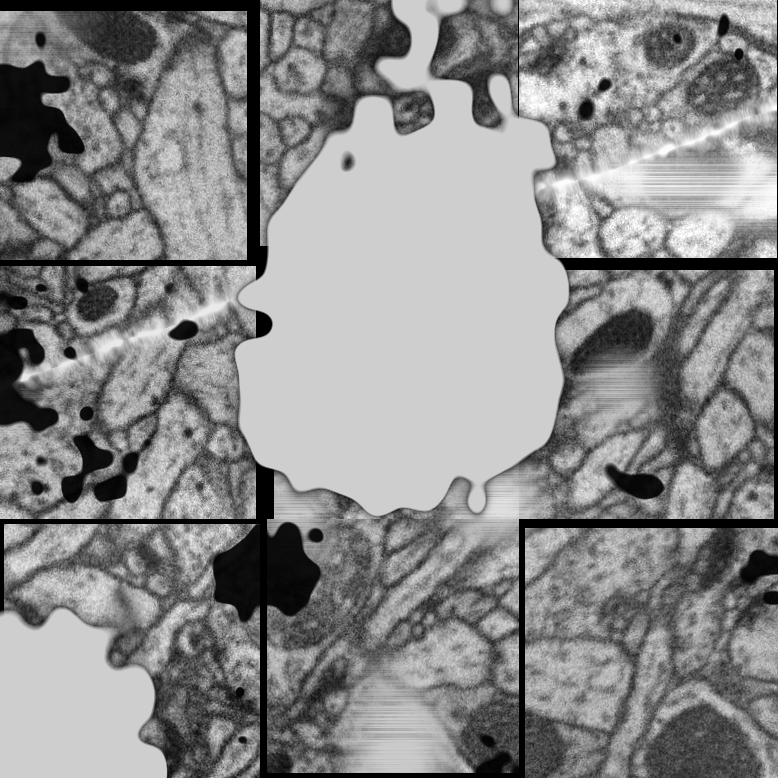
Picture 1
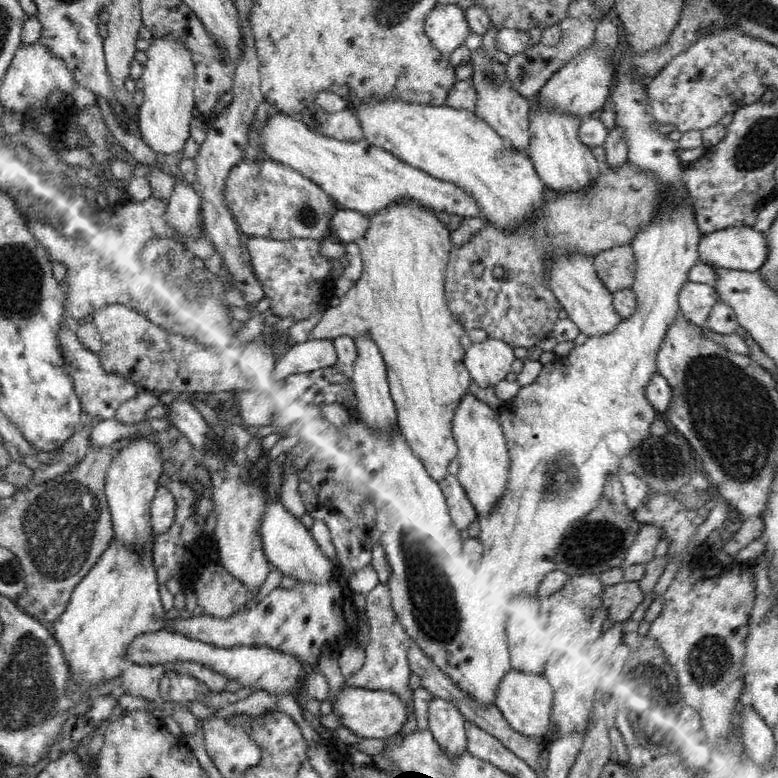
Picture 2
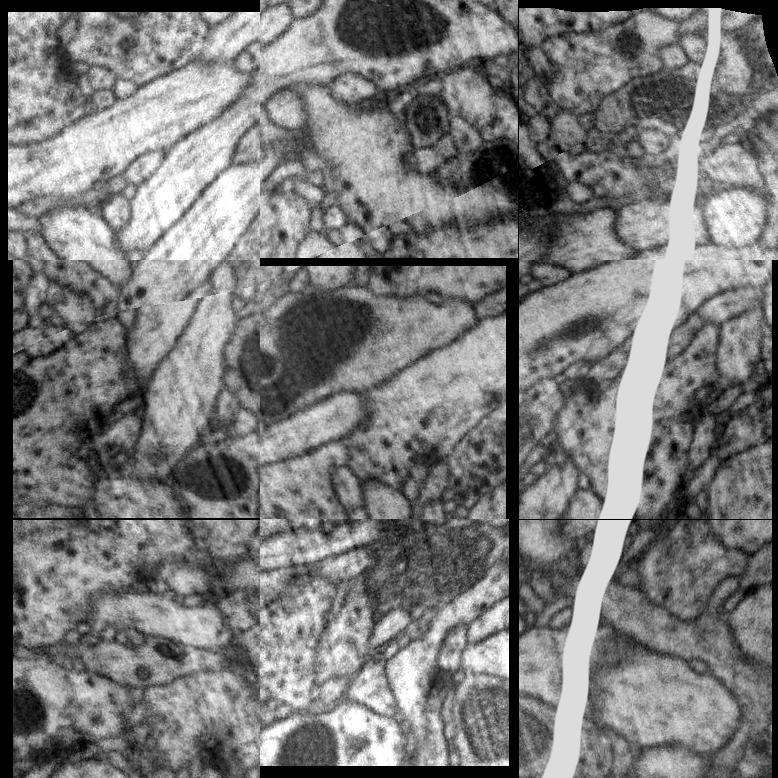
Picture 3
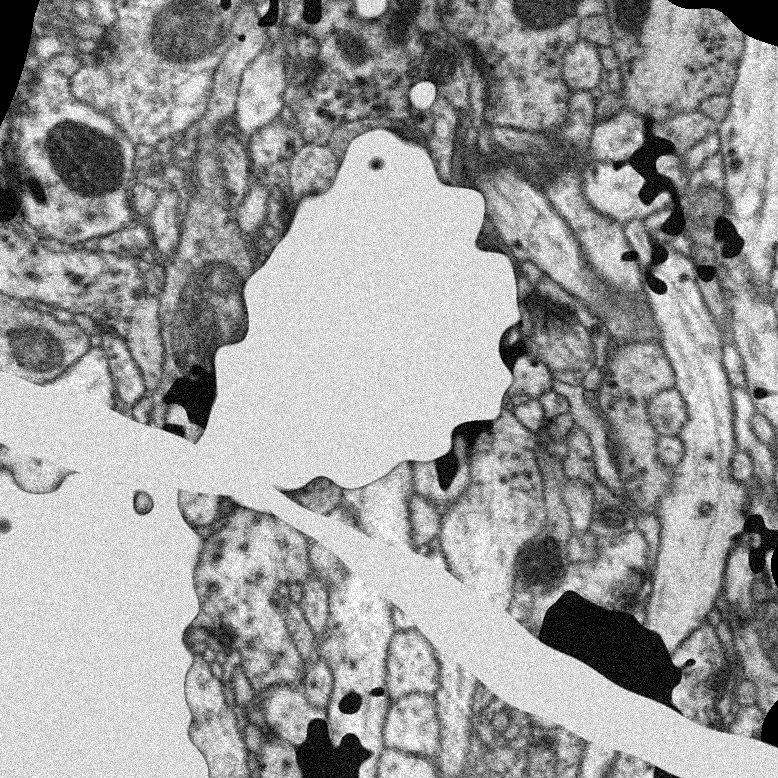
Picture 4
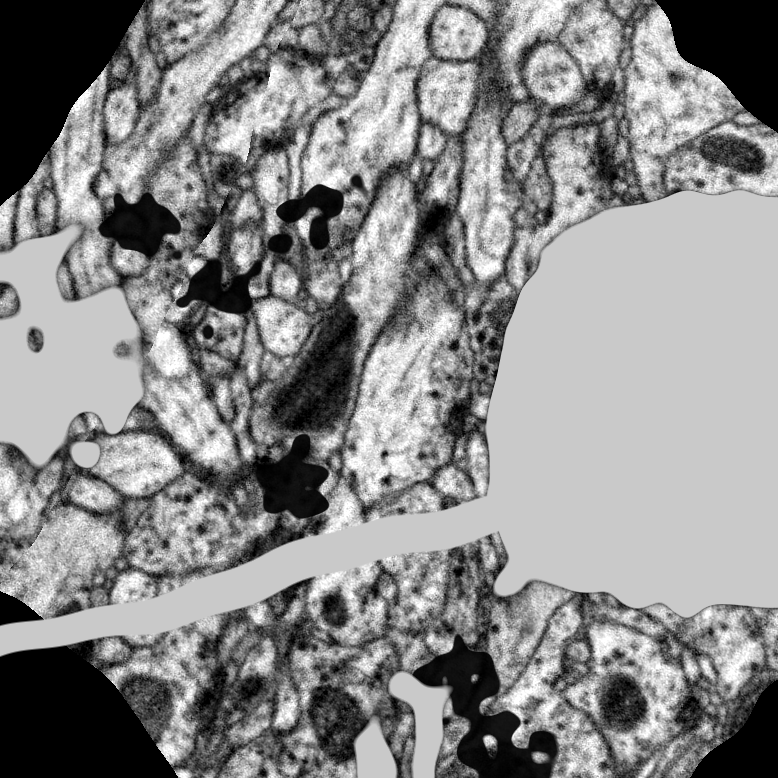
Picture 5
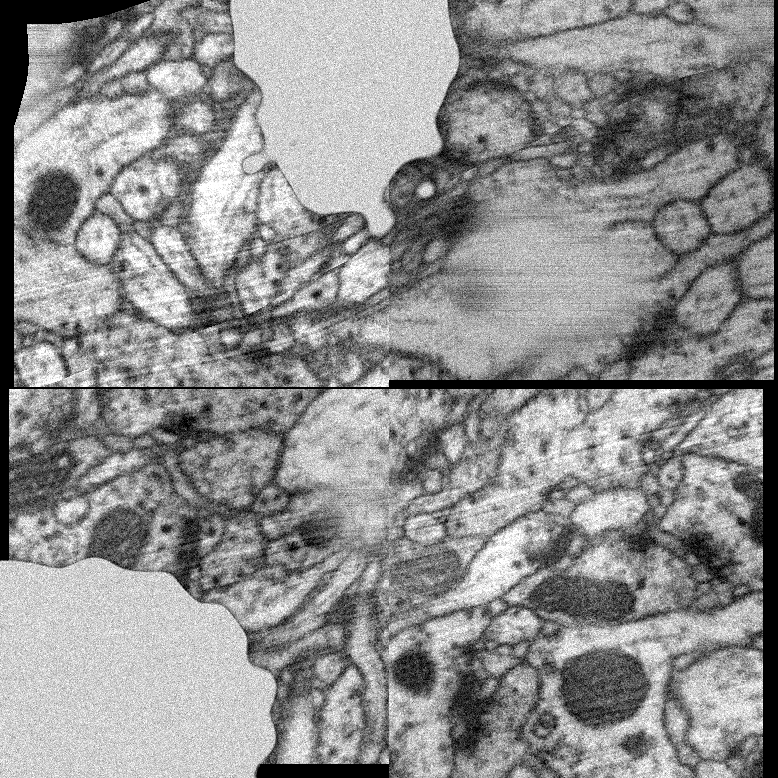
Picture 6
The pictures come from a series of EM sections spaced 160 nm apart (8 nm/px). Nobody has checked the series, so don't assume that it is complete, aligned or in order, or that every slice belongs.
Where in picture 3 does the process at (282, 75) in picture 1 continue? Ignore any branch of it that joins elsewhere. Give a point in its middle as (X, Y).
(275, 20)

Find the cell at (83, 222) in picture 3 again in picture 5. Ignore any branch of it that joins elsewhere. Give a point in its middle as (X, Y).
(140, 465)

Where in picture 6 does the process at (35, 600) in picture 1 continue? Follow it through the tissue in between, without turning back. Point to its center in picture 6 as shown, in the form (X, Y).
(249, 605)

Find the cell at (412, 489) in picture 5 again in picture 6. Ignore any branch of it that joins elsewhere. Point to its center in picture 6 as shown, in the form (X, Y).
(304, 505)

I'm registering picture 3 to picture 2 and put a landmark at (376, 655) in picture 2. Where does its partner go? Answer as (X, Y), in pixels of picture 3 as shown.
(685, 370)

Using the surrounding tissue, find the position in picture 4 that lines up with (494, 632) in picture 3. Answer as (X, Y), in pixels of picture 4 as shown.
(118, 367)

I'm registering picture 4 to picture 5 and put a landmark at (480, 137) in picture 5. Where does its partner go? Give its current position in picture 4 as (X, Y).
(358, 642)

